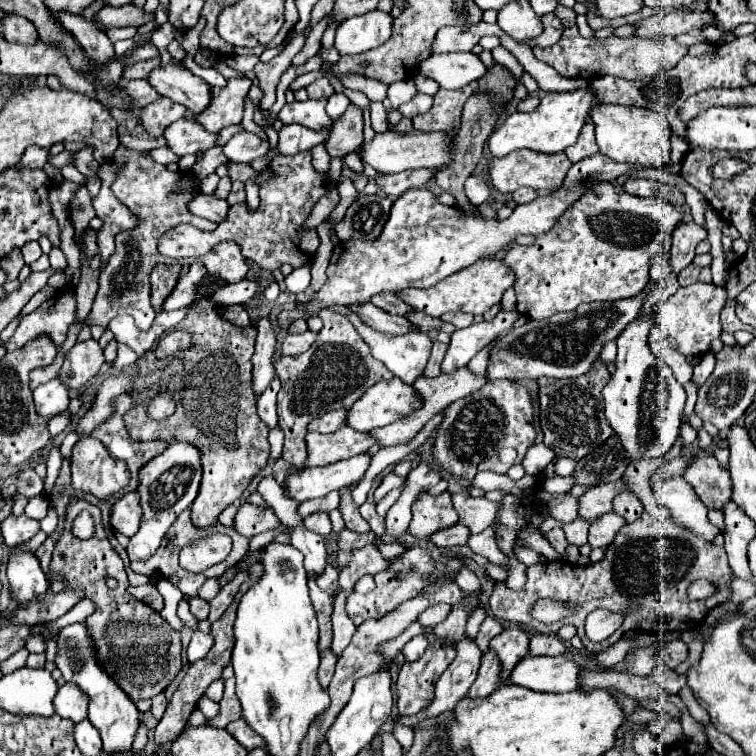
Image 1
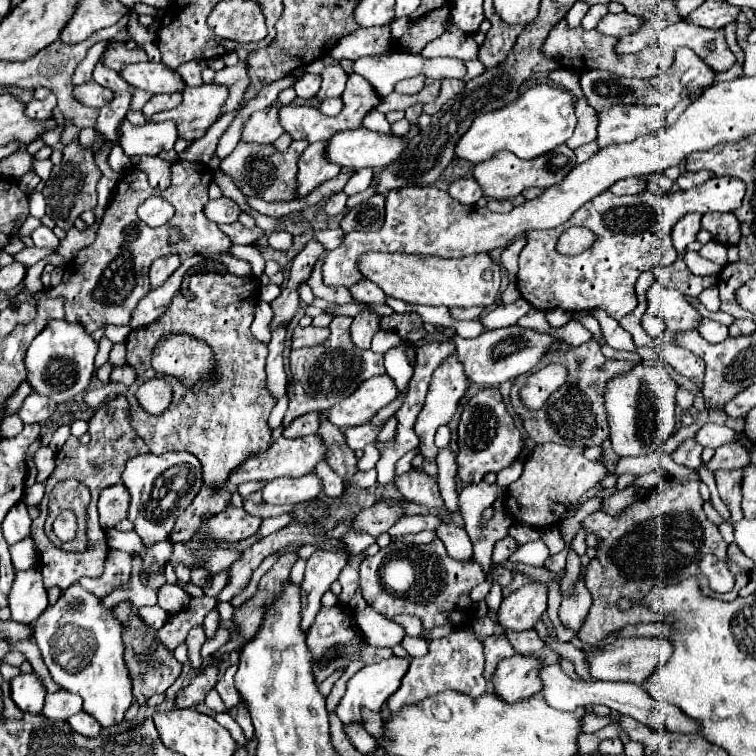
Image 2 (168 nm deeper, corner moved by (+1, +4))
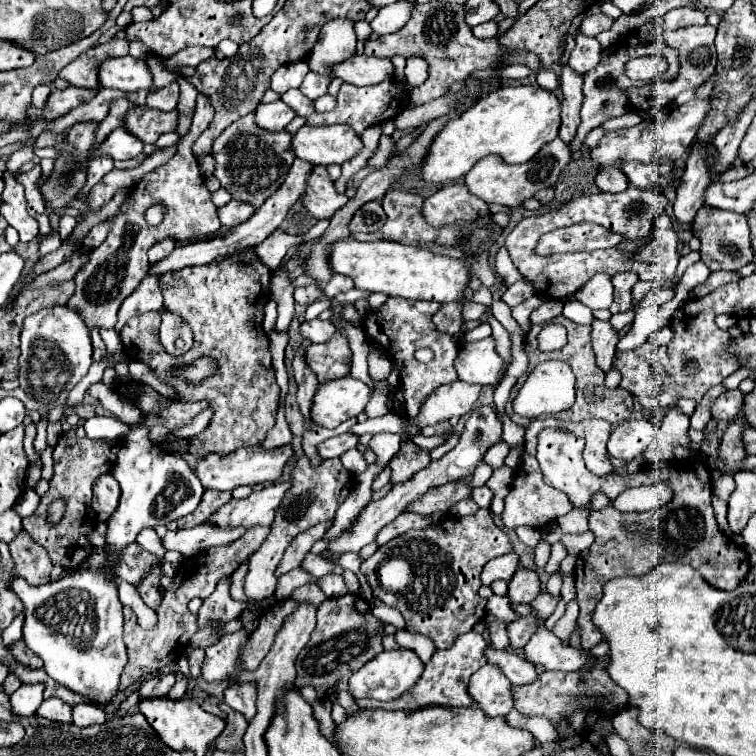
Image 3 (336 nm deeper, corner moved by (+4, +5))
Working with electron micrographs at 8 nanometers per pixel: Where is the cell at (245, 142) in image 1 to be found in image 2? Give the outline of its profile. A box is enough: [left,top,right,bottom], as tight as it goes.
[242,105,284,145]

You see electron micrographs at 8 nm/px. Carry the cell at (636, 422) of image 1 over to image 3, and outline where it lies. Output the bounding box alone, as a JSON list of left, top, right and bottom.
[607,422,657,462]

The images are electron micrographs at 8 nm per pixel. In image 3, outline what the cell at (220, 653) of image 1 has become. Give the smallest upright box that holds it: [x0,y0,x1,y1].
[277,520,333,576]

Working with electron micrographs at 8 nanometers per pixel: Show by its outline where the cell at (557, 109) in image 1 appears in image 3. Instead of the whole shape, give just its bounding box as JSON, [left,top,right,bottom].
[419,86,559,184]

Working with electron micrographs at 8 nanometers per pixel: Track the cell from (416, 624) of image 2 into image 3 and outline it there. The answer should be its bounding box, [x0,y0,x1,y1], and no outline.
[371,598,405,628]

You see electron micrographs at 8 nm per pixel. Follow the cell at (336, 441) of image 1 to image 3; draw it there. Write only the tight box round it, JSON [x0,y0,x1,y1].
[193,446,293,490]

